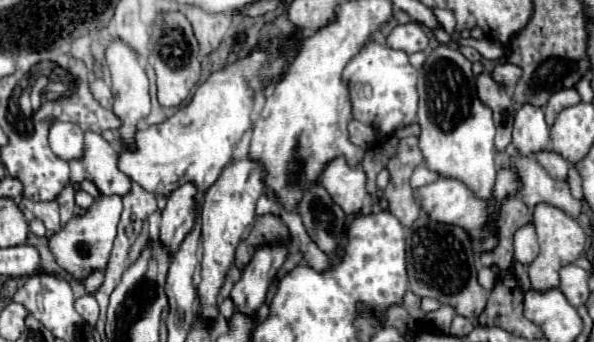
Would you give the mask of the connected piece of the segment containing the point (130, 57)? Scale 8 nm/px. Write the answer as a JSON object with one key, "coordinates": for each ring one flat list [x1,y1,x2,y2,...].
{"coordinates":[[112,41,106,49,106,61,112,73,112,95,114,95,114,107,112,111,116,113,116,117,122,121,122,125,118,127,118,139,122,143,122,147,134,151,136,149,136,141,134,135,138,131,138,121,142,121,148,113,150,113,150,95,148,95,148,77,142,69,140,59,136,57,136,53,124,45,122,41]]}

